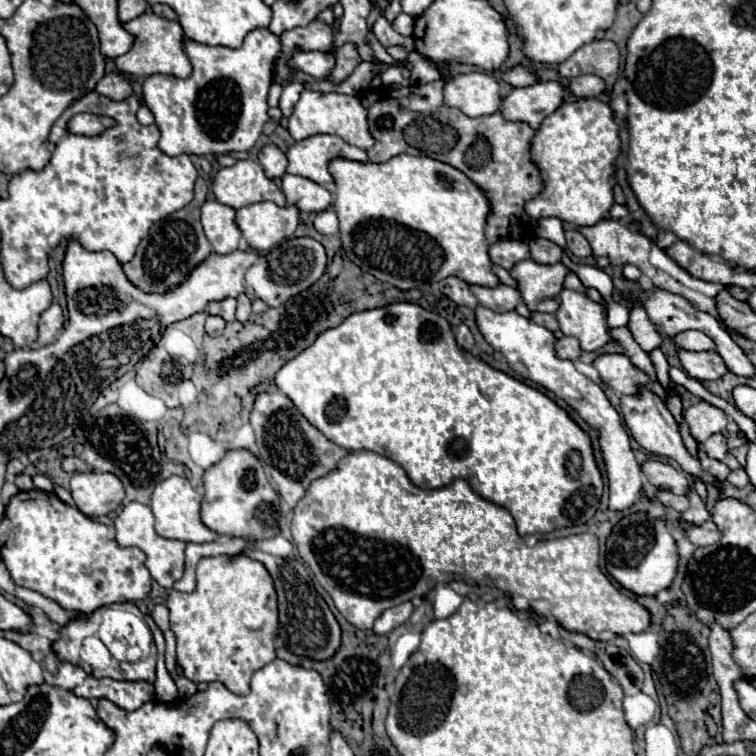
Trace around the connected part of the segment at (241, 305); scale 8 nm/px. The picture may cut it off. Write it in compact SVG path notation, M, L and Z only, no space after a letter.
M241 293L241 295L237 297L237 315L235 315L235 319L237 319L237 321L247 321L249 315L251 315L251 301L249 301L247 295Z

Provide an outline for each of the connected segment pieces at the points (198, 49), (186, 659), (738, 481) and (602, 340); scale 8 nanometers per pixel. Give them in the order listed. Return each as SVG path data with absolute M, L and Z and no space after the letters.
M257 27L253 31L249 31L245 35L245 41L239 49L229 49L229 47L209 47L209 45L201 45L197 41L185 41L183 43L183 49L191 61L191 75L187 79L179 79L179 77L167 77L167 75L149 75L145 81L143 81L143 105L149 107L149 111L153 113L155 117L155 123L159 127L159 133L161 133L161 139L159 139L159 149L163 153L167 153L169 157L175 157L175 155L181 155L181 153L187 153L187 155L223 155L223 153L233 153L233 151L249 151L255 141L259 139L261 131L263 131L263 125L271 119L269 113L267 113L267 93L269 93L269 87L273 83L273 69L275 69L275 61L281 57L281 39L277 35L273 35L269 29L263 29L263 27Z
M245 555L235 559L205 557L197 565L197 587L191 593L171 591L167 597L167 607L171 611L171 629L177 637L177 663L189 681L219 681L231 693L249 693L251 675L263 665L275 659L275 633L277 633L277 597L273 589L271 575L263 569L263 563L253 561Z
M743 467L731 471L729 477L727 477L727 481L729 481L731 485L735 485L735 487L747 487L747 485L749 485L749 477L747 477L747 473L745 473Z
M561 289L559 299L561 305L555 311L555 317L563 335L577 337L583 351L595 351L611 341L603 317L603 305L571 289Z

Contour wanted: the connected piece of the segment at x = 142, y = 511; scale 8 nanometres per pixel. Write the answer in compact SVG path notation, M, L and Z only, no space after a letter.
M129 503L123 507L123 511L117 515L117 519L113 521L115 523L115 539L119 545L123 547L139 547L147 561L147 569L151 573L151 577L161 585L161 587L167 587L171 589L173 583L183 575L183 561L185 561L185 543L183 541L173 541L173 539L165 539L165 537L159 537L153 529L153 513L149 509L149 505L143 505L143 503Z

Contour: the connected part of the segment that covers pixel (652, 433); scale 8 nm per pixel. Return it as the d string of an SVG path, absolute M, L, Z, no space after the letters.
M639 389L637 395L623 395L621 397L621 411L623 411L623 419L625 419L629 433L643 449L647 449L649 453L655 453L655 455L665 455L665 457L675 459L683 467L683 471L687 471L689 475L701 477L705 483L717 483L713 477L707 477L707 473L703 473L703 467L697 461L697 457L693 457L685 449L681 435L679 435L679 425L673 419L673 415L667 411L667 407L659 395L651 393L649 389Z

